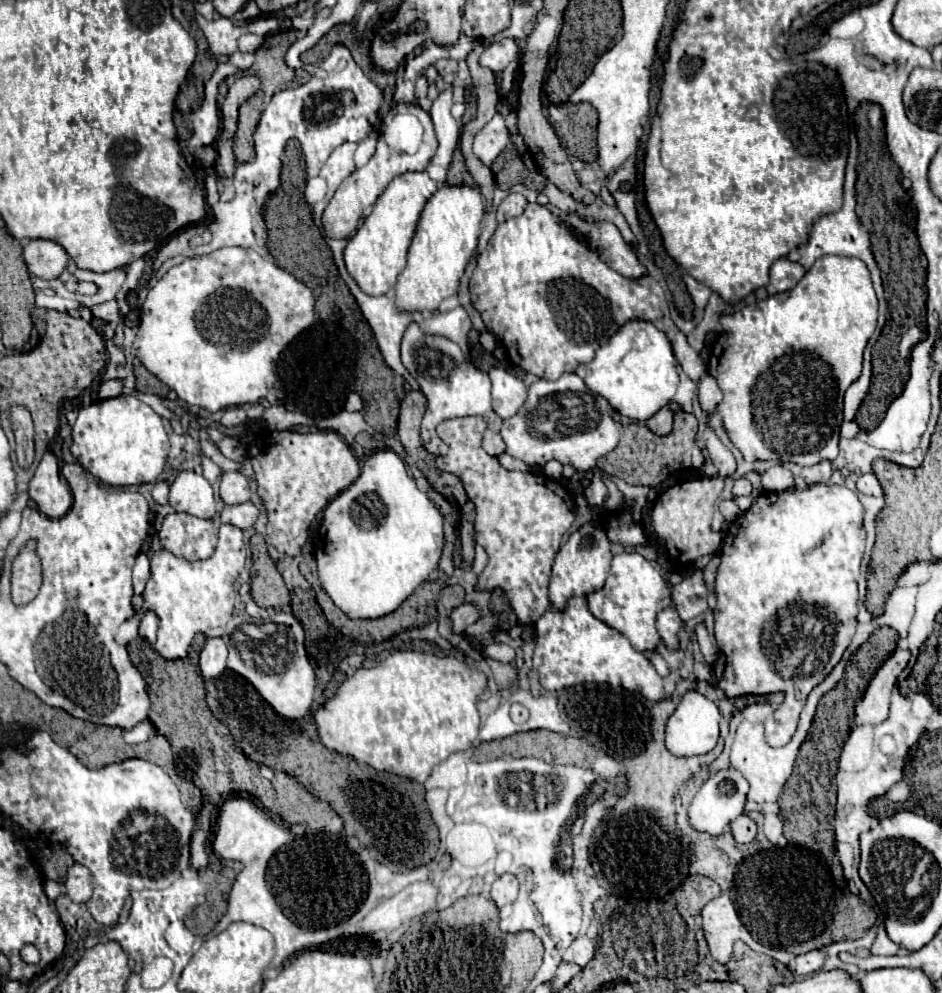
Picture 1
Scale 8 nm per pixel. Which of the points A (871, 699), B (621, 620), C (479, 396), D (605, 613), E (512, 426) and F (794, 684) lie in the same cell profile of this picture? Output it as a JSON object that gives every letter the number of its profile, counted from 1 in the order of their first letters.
{"A":1,"B":2,"C":3,"D":2,"E":4,"F":5}

